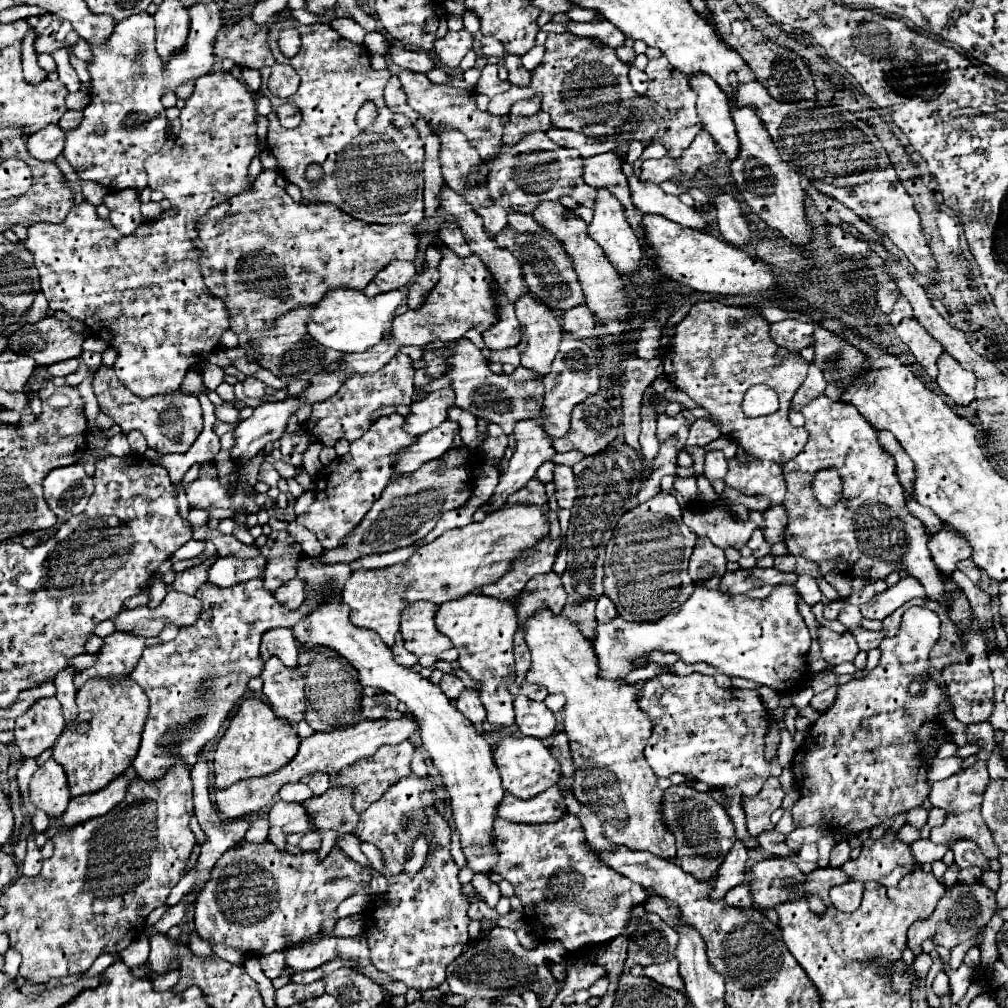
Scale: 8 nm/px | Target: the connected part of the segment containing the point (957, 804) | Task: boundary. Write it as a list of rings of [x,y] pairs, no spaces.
[[[977,760],[975,766],[953,774],[947,780],[935,782],[928,798],[934,807],[945,810],[947,817],[943,825],[931,829],[929,839],[937,844],[947,844],[947,846],[951,846],[955,838],[973,840],[989,860],[997,858],[999,854],[997,844],[993,842],[991,831],[980,813],[983,792],[987,784],[989,784],[989,774],[987,774],[987,766],[981,760]]]

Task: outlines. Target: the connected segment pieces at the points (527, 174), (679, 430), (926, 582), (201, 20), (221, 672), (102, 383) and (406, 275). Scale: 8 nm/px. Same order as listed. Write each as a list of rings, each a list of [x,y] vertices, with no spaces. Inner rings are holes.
[[[533,130],[533,152],[521,152],[525,148],[509,148],[503,154],[489,158],[487,164],[491,166],[489,170],[489,180],[487,180],[487,188],[489,188],[489,198],[493,200],[491,206],[479,206],[475,212],[483,218],[483,226],[489,234],[497,234],[507,226],[507,216],[513,210],[511,202],[521,202],[521,214],[531,214],[541,202],[545,200],[559,200],[561,196],[571,196],[575,198],[581,206],[593,208],[593,202],[597,198],[597,190],[587,186],[581,178],[581,166],[583,166],[583,158],[577,150],[567,150],[557,146],[553,140],[549,140],[549,136],[543,130]]]
[[[659,414],[657,418],[657,440],[665,442],[671,436],[677,438],[677,450],[685,450],[687,446],[687,436],[689,436],[689,422],[685,420],[683,414],[677,416],[667,416],[667,414]]]
[[[819,396],[809,406],[805,406],[801,412],[805,416],[805,428],[809,432],[809,442],[805,444],[801,454],[797,454],[793,460],[783,464],[783,476],[787,482],[787,494],[785,494],[783,504],[785,504],[785,510],[789,512],[789,524],[785,530],[787,552],[813,560],[819,566],[821,574],[845,572],[847,576],[855,576],[863,580],[885,580],[891,572],[907,570],[909,576],[917,578],[923,584],[925,596],[929,600],[947,604],[949,618],[955,622],[957,632],[959,634],[967,632],[971,624],[969,600],[965,598],[963,592],[953,596],[945,590],[943,574],[937,572],[937,568],[933,566],[933,560],[927,548],[929,536],[923,524],[907,510],[903,486],[897,482],[897,474],[895,474],[895,460],[881,448],[877,440],[877,430],[873,430],[873,426],[853,406],[843,404],[839,400],[831,400],[827,396]],[[827,468],[839,470],[841,480],[843,480],[841,502],[831,508],[821,506],[813,498],[813,490],[811,490],[813,474],[817,474],[817,470],[827,470]]]
[[[203,2],[197,4],[193,8],[189,8],[189,16],[191,16],[191,30],[189,30],[189,38],[187,38],[187,46],[181,54],[175,54],[167,66],[161,64],[159,54],[155,52],[155,30],[153,30],[153,16],[149,16],[147,12],[129,16],[125,20],[121,20],[115,26],[115,32],[111,34],[111,38],[101,44],[101,46],[91,46],[93,52],[93,62],[89,62],[89,74],[93,78],[93,92],[91,92],[91,104],[83,110],[85,118],[81,122],[79,128],[67,132],[67,140],[65,140],[65,156],[69,160],[69,164],[75,168],[77,176],[81,180],[91,180],[97,182],[109,190],[125,190],[125,188],[133,188],[137,192],[141,192],[147,186],[147,174],[143,170],[143,162],[145,158],[149,158],[151,154],[159,152],[163,148],[163,144],[167,142],[167,130],[169,130],[169,120],[165,116],[165,108],[161,104],[161,92],[163,90],[173,90],[179,84],[187,82],[187,80],[195,80],[203,74],[207,74],[213,64],[215,64],[215,54],[213,54],[213,42],[217,32],[223,26],[223,16],[217,8],[215,2]],[[127,118],[137,118],[137,120],[145,120],[143,124],[137,126],[125,126],[123,120]],[[105,124],[107,132],[103,136],[97,136],[93,132],[95,126]]]
[[[261,577],[231,588],[219,588],[205,582],[195,596],[201,602],[197,622],[179,630],[177,638],[171,642],[147,646],[137,668],[131,672],[131,680],[135,680],[149,698],[141,748],[133,760],[133,768],[143,780],[163,778],[177,756],[185,758],[189,770],[195,766],[199,752],[217,736],[229,712],[247,692],[249,680],[261,674],[261,634],[279,626],[293,628],[321,600],[311,594],[299,610],[291,612],[277,604],[273,593],[263,588]]]
[[[101,366],[95,372],[93,390],[101,410],[109,418],[113,418],[115,424],[121,426],[123,434],[129,434],[131,430],[139,430],[147,438],[149,448],[153,448],[159,454],[177,454],[177,452],[185,454],[203,430],[203,414],[199,400],[179,390],[161,398],[137,398],[137,394],[121,386],[119,378],[113,374],[113,368],[109,366]]]
[[[395,260],[391,262],[389,266],[385,266],[371,282],[369,286],[365,288],[365,294],[369,296],[377,296],[377,294],[383,294],[383,292],[389,292],[389,290],[399,290],[403,288],[405,284],[409,284],[417,274],[417,268],[413,262],[401,262],[401,260]]]

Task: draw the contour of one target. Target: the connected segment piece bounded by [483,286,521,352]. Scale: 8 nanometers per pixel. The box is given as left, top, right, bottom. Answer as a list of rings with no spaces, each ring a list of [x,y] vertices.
[[[497,286],[495,300],[499,306],[499,322],[493,328],[489,328],[487,332],[483,332],[485,348],[489,348],[493,352],[517,346],[517,342],[521,342],[521,326],[515,318],[515,308],[513,308],[513,304],[509,304],[505,292],[499,286]]]

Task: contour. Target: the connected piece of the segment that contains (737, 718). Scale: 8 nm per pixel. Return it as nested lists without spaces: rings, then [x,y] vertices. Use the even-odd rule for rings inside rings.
[[[661,670],[639,690],[639,706],[653,720],[653,736],[645,748],[645,756],[659,778],[669,778],[677,772],[693,774],[717,790],[739,788],[743,796],[757,796],[763,782],[769,776],[779,776],[783,770],[777,758],[767,762],[763,756],[771,714],[755,690],[723,690],[715,684],[713,676],[675,676],[673,672]],[[685,682],[693,684],[693,690],[687,692],[687,700],[683,690]],[[699,684],[707,686],[709,700],[721,700],[721,704],[707,708],[703,702],[703,706],[699,706]]]

